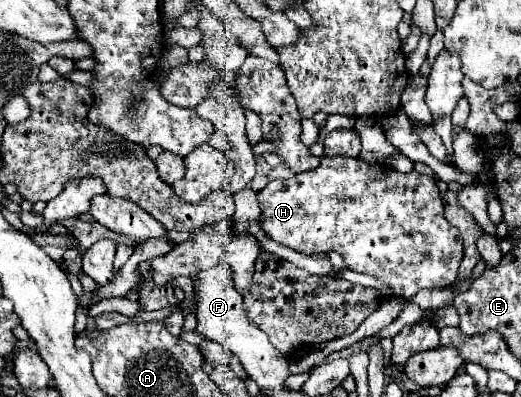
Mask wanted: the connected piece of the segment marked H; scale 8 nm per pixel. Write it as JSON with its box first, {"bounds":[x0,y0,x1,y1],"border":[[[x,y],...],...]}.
{"bounds":[259,157,463,301],"border":[[[321,157],[321,163],[319,167],[311,169],[311,171],[305,171],[305,173],[299,173],[291,179],[285,179],[285,181],[271,181],[267,183],[265,189],[259,191],[259,205],[261,205],[261,219],[259,219],[259,227],[261,231],[281,243],[281,245],[287,245],[299,253],[305,253],[305,255],[315,255],[317,251],[337,251],[343,259],[345,259],[345,265],[347,269],[351,271],[357,271],[357,273],[365,273],[365,275],[371,275],[383,283],[389,285],[389,293],[399,297],[399,299],[407,299],[411,301],[421,289],[445,289],[445,287],[451,287],[453,285],[453,277],[457,277],[457,265],[461,263],[461,257],[463,257],[463,241],[461,241],[461,233],[457,227],[453,227],[445,215],[443,215],[443,203],[441,203],[441,197],[439,197],[439,191],[437,191],[437,183],[433,181],[433,177],[429,175],[421,175],[417,171],[411,171],[411,173],[399,173],[387,165],[369,165],[365,161],[361,161],[359,157]]]}

